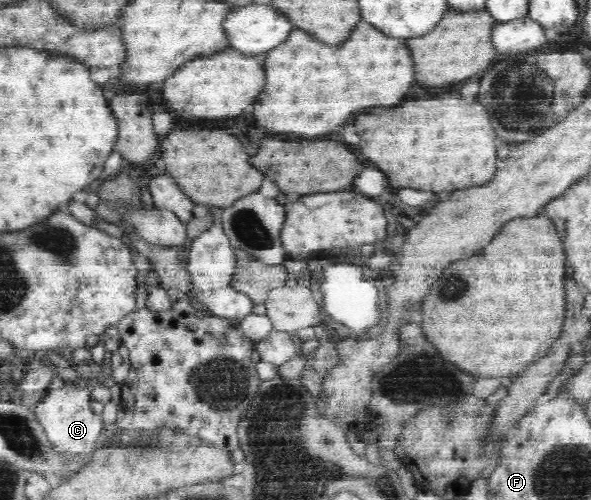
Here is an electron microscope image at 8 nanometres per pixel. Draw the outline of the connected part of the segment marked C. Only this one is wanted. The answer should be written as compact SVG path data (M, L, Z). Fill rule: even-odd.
M82 388L47 389L42 400L32 409L46 430L49 439L60 451L67 453L92 453L107 434L103 420L90 409L90 392Z

